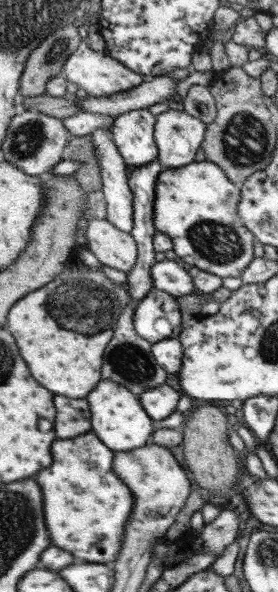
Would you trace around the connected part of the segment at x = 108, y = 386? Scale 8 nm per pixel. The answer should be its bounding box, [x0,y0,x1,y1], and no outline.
[87,380,155,452]

